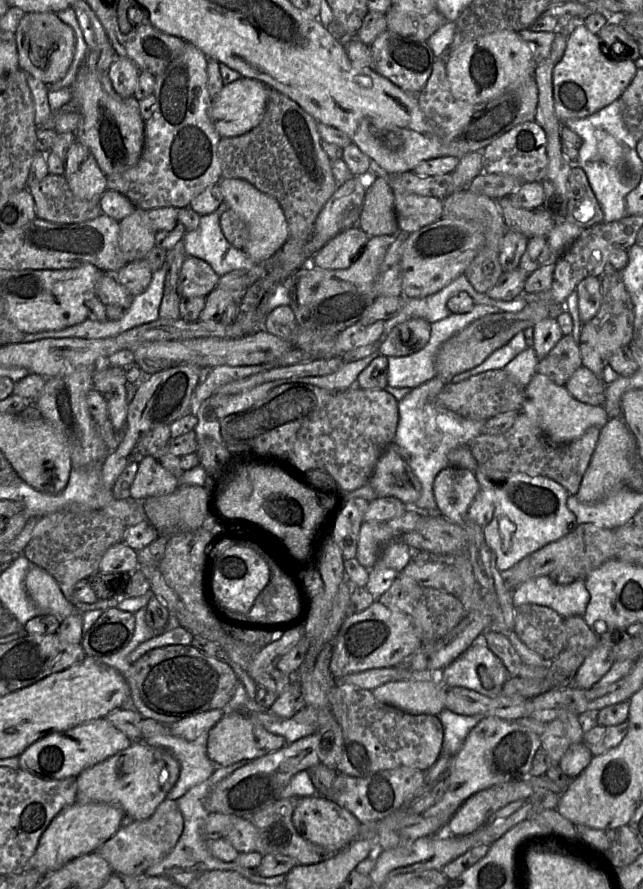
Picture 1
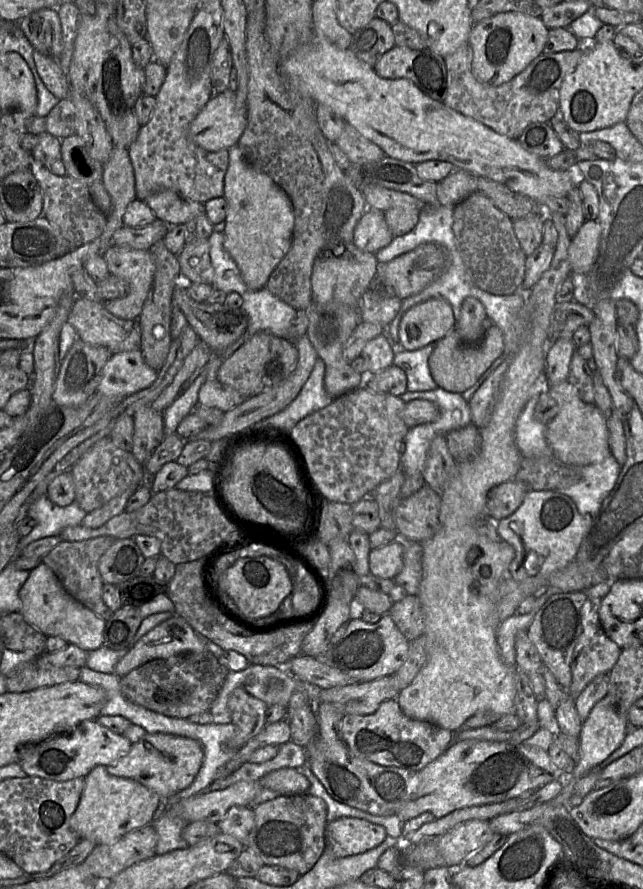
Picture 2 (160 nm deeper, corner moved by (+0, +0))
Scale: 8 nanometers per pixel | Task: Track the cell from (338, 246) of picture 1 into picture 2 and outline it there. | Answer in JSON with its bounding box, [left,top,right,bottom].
[352,209,393,253]

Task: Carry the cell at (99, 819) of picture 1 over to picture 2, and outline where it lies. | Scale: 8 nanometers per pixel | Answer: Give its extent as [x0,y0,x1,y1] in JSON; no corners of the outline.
[70,766,170,845]

